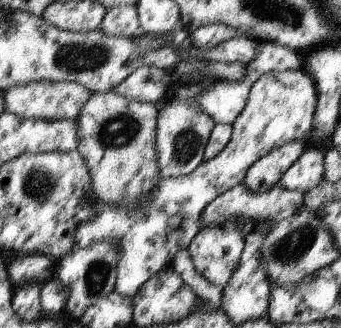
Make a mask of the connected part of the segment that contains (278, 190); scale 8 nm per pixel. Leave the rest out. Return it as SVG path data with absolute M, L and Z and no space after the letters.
M244 183L236 185L229 192L225 192L209 205L202 215L203 225L214 226L220 225L229 216L237 214L253 221L263 220L278 222L291 217L303 209L303 197L300 191L284 190L281 186L275 185L266 192L254 192L250 190Z

